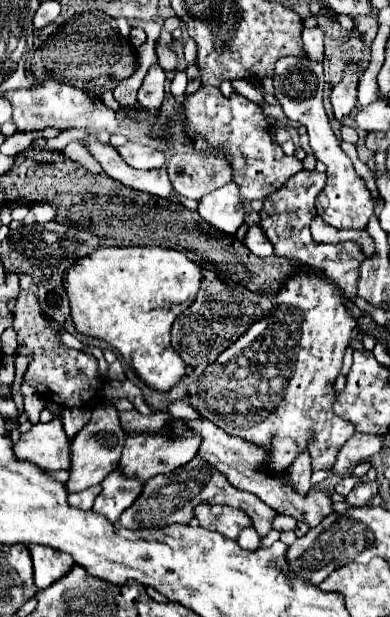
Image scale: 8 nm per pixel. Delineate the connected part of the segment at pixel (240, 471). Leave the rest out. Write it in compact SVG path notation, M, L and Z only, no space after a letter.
M207 419L187 421L187 425L193 425L193 429L197 429L197 433L201 433L201 437L203 437L203 443L201 443L201 449L199 449L197 455L201 459L209 461L211 465L215 465L217 469L221 469L221 473L227 475L227 479L231 481L233 487L257 495L273 511L283 513L283 515L291 515L297 521L307 521L311 527L319 525L321 519L325 519L327 515L333 513L333 501L331 501L331 493L329 491L311 489L311 493L307 493L307 497L301 497L293 489L287 471L285 473L269 473L265 469L265 465L269 463L269 453L265 449L249 445L241 437L233 437L233 435L225 433L223 429L217 429L217 425L213 425Z

